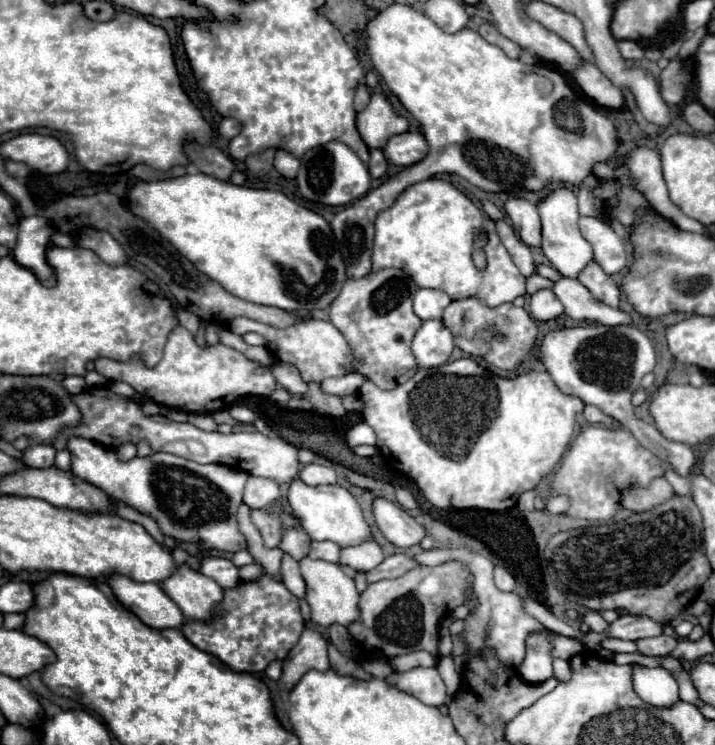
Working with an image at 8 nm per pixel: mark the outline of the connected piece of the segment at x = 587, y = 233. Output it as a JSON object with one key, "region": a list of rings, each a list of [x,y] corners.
{"region":[[[581,216],[579,230],[581,230],[583,238],[593,246],[595,262],[607,274],[617,274],[621,268],[625,268],[623,242],[603,218]]]}

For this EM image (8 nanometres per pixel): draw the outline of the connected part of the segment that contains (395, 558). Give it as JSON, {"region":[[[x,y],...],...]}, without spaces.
{"region":[[[393,554],[393,556],[385,558],[377,568],[365,572],[365,578],[367,578],[367,584],[373,584],[383,578],[397,578],[415,566],[417,566],[417,562],[413,558],[409,558],[405,554]]]}

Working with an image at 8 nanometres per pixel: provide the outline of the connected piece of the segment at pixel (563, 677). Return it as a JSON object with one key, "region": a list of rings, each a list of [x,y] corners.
{"region":[[[553,660],[553,666],[555,666],[555,678],[557,678],[559,682],[567,682],[569,676],[571,676],[569,662],[567,662],[567,660]]]}

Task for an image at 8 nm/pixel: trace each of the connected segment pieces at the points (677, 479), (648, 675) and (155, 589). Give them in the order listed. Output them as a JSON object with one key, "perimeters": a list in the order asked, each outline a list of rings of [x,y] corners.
{"perimeters":[[[[665,470],[665,478],[671,482],[671,486],[675,488],[675,492],[677,492],[677,494],[691,496],[691,490],[689,490],[689,480],[687,480],[687,478],[681,478],[681,476],[677,476],[675,472],[669,472],[669,470]]],[[[633,666],[633,688],[637,696],[655,708],[671,708],[679,702],[679,688],[675,678],[665,668]]],[[[111,576],[109,584],[125,604],[143,624],[155,630],[163,628],[181,628],[185,624],[183,612],[169,600],[165,590],[159,584],[141,584],[135,580],[129,580],[125,576]]]]}

